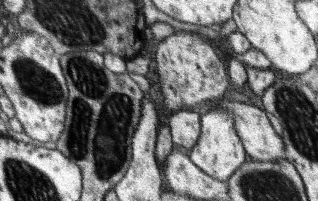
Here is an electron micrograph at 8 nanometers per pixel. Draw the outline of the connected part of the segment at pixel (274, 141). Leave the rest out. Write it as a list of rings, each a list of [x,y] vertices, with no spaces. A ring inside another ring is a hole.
[[[227,94],[210,100],[205,109],[225,109],[233,115],[237,134],[249,158],[259,162],[273,162],[284,158],[284,141],[269,125],[264,110],[255,105],[234,101]]]

